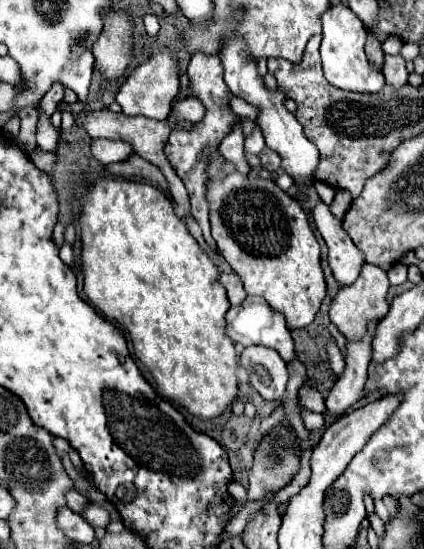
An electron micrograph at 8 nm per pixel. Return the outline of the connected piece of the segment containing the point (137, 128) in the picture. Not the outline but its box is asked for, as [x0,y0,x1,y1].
[83,110,195,217]

